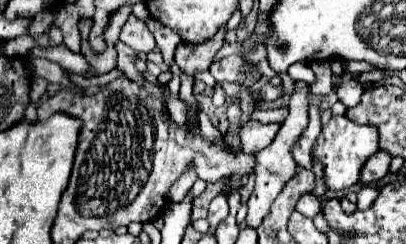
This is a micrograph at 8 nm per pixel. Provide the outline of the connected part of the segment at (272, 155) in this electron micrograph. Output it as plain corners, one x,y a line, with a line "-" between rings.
295,82
295,88
293,88
293,96
291,96
291,104
289,104
289,116
287,120
281,124
281,130
279,134
275,136
275,140
263,148
261,152
255,154
257,158
257,168
255,168
255,190
251,194
251,198
247,200
247,218
245,218
245,224
249,228
257,228
263,218
267,216
269,208
271,208
271,202
275,200
275,196
281,192
283,184
287,184
287,180
291,180
291,174
295,174
297,170
297,164
293,160
293,154
291,154
291,148
293,144
297,142
299,134
305,130
307,126
307,92
309,92
309,84
305,82

